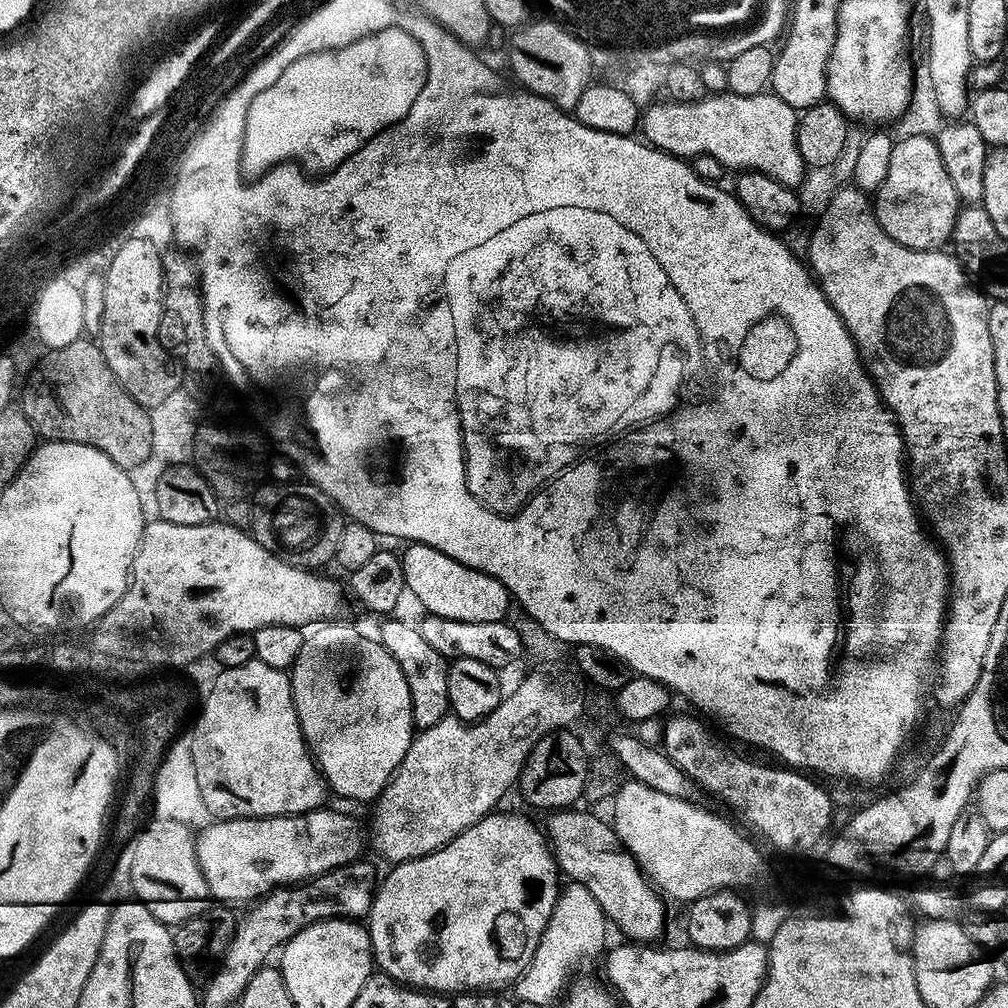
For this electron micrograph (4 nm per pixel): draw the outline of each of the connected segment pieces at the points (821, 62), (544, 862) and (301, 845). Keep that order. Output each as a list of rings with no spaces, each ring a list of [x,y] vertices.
[[[798,4],[793,5],[793,8],[790,12],[790,23],[788,26],[788,41],[784,44],[784,49],[781,52],[778,52],[776,56],[776,61],[774,62],[774,70],[772,71],[772,82],[770,85],[771,91],[778,97],[782,98],[782,102],[786,102],[789,104],[791,108],[797,110],[803,110],[806,108],[812,108],[815,104],[821,103],[825,99],[826,93],[828,91],[828,87],[826,86],[826,70],[828,69],[828,55],[833,52],[834,48],[834,38],[836,37],[836,13],[835,11],[829,10],[826,12],[825,8],[822,6],[818,6],[816,4]]]
[[[493,811],[483,816],[474,826],[462,830],[448,844],[443,844],[425,856],[407,860],[401,864],[389,867],[388,877],[379,881],[372,898],[372,909],[366,917],[368,936],[372,940],[372,955],[374,964],[383,975],[392,977],[398,984],[411,986],[417,990],[427,989],[432,994],[472,994],[477,990],[500,990],[503,984],[515,985],[516,980],[530,966],[534,958],[534,950],[538,950],[538,942],[550,922],[550,914],[556,905],[558,884],[558,865],[556,857],[546,839],[545,833],[536,829],[532,820],[519,816],[516,812]]]
[[[325,810],[307,812],[303,816],[261,816],[259,820],[222,820],[209,823],[204,829],[209,828],[206,829],[204,833],[199,833],[199,835],[195,837],[197,860],[202,868],[205,880],[208,883],[209,893],[215,898],[217,896],[217,901],[231,902],[233,905],[240,904],[243,900],[248,900],[247,902],[255,902],[281,886],[295,886],[311,877],[320,876],[323,872],[329,872],[335,868],[353,863],[353,861],[359,857],[356,855],[360,852],[359,826],[356,825],[344,812],[324,811]]]

